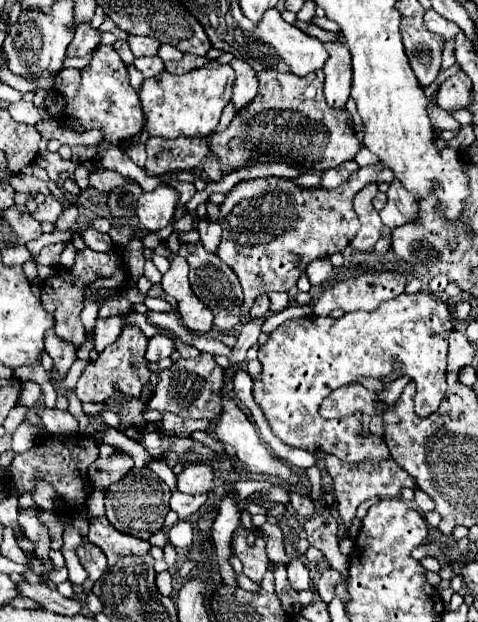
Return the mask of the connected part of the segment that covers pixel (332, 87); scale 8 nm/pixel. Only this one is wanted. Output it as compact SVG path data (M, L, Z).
M326 42L326 52L330 54L324 64L324 96L332 108L344 108L350 98L352 86L352 56L342 42Z

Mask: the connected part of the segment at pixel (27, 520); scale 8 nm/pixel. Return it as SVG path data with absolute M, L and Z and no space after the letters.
M26 510L20 514L20 524L26 532L26 536L36 542L36 556L40 558L48 558L48 530L38 522L36 518L36 512L34 510Z

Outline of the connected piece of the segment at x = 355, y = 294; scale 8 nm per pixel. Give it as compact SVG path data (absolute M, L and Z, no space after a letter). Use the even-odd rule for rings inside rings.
M364 272L358 278L340 280L326 290L314 306L316 316L328 316L332 310L342 308L344 312L366 310L372 312L380 302L390 300L404 292L406 278L396 272Z

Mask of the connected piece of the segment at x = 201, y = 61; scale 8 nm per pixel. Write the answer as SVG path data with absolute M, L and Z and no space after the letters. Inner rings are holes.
M186 54L182 60L165 61L165 70L171 74L181 75L190 72L190 70L196 70L196 68L202 68L206 66L206 58L198 58L198 56L192 56L192 54Z

